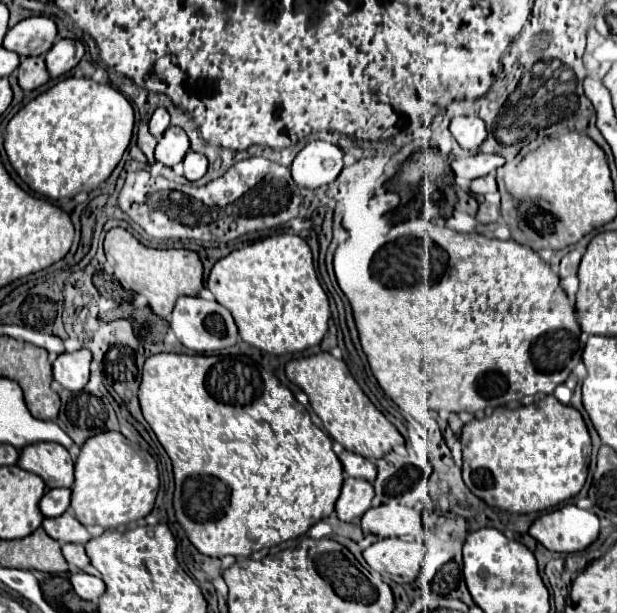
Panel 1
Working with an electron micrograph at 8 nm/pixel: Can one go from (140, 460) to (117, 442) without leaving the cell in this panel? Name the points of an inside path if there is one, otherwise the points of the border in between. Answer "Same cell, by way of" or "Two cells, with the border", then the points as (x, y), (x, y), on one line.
Same cell, by way of (131, 452)

